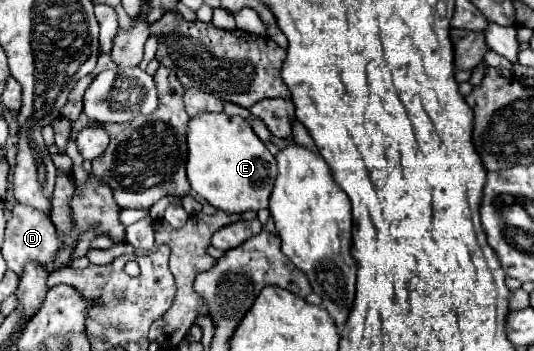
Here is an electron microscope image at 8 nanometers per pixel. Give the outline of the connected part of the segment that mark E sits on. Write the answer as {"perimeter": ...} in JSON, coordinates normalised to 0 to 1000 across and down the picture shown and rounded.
{"perimeter":[[[423,322],[367,328],[352,350],[348,407],[352,521],[393,584],[423,607],[487,601],[502,590],[502,561],[521,499],[521,464],[483,385],[476,385],[461,339],[427,333]]]}

